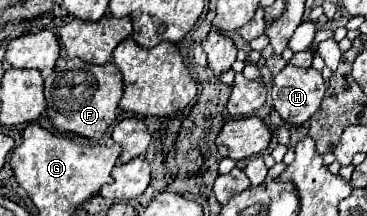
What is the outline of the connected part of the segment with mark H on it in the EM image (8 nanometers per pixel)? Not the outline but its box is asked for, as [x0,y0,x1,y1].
[271,64,325,126]

